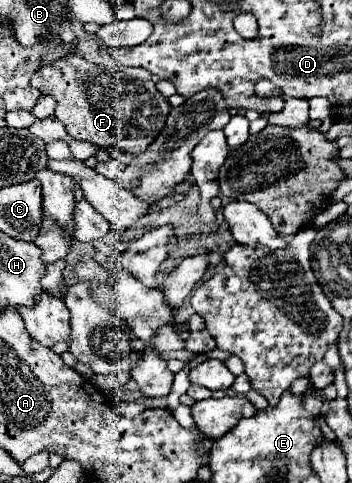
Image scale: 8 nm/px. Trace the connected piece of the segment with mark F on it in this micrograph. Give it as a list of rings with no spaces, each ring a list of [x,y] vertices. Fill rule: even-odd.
[[[69,55],[41,67],[33,73],[31,87],[39,89],[43,95],[51,95],[57,101],[55,117],[65,125],[73,139],[89,141],[103,149],[117,147],[117,141],[125,139],[125,133],[133,129],[151,129],[159,133],[171,111],[171,105],[157,91],[153,81],[133,81],[125,73],[95,65],[81,55]],[[95,85],[97,91],[91,91]]]

